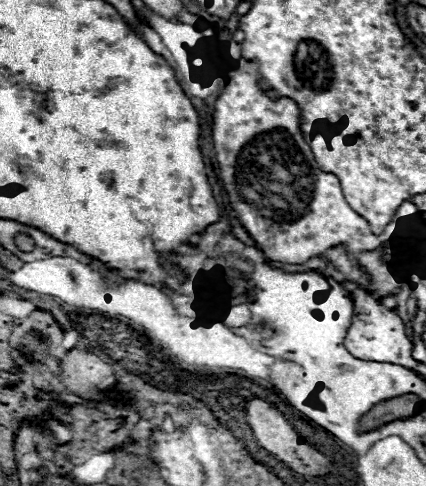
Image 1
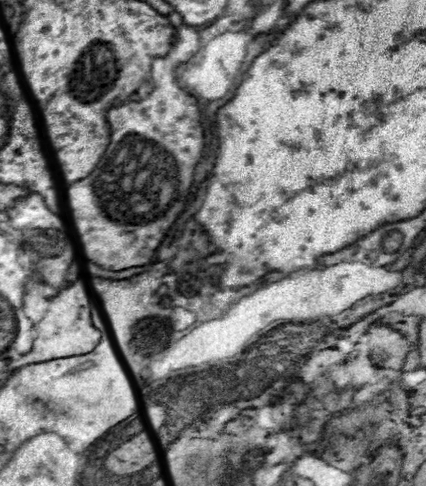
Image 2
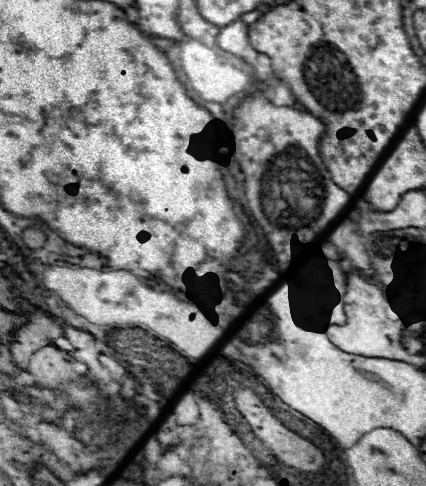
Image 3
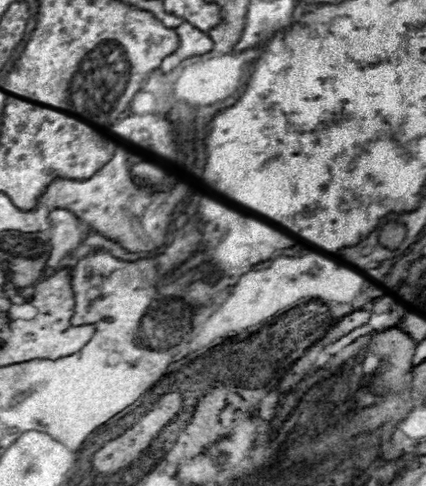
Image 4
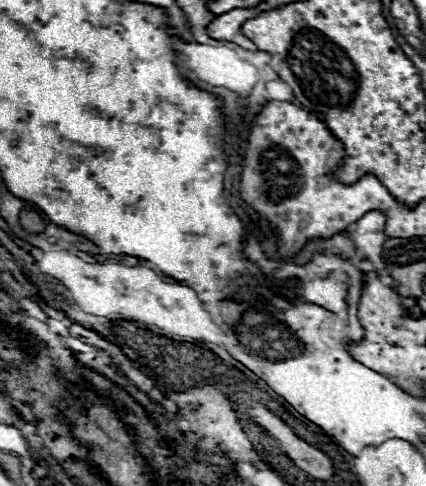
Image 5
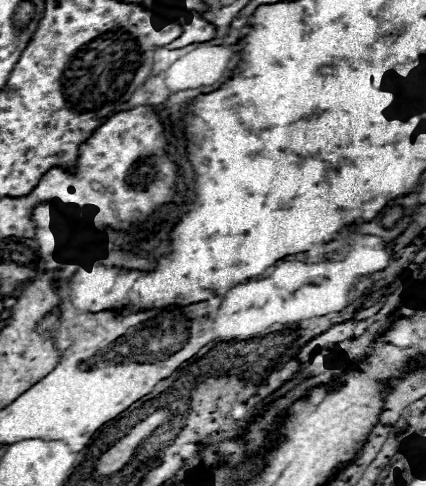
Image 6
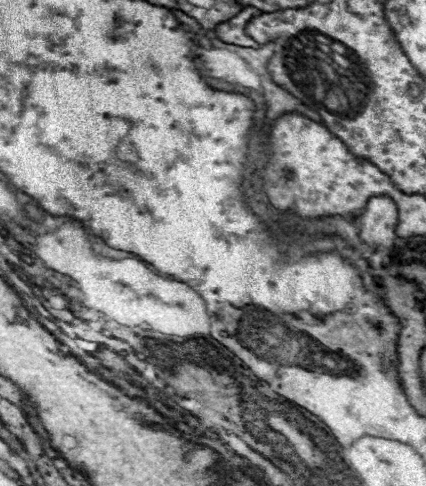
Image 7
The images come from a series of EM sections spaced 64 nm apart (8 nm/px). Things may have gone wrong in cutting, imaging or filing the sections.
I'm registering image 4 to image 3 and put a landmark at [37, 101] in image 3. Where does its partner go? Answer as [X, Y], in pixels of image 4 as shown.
[389, 106]

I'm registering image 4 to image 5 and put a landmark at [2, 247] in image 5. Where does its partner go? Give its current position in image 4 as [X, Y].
[419, 256]

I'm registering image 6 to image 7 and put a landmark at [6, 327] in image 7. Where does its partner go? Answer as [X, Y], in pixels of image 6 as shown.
[419, 327]

